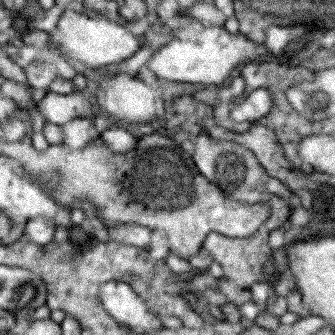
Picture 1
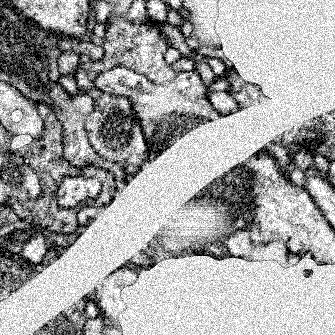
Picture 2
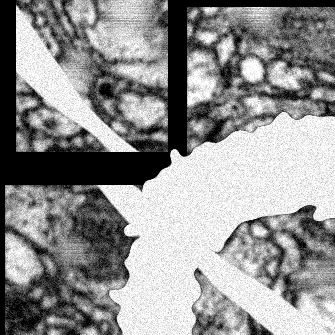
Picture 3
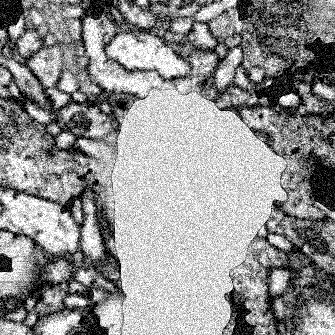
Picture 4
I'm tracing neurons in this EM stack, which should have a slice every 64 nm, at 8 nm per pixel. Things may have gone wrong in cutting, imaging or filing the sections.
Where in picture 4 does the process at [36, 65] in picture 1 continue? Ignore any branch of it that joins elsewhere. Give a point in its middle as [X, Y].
[56, 99]

